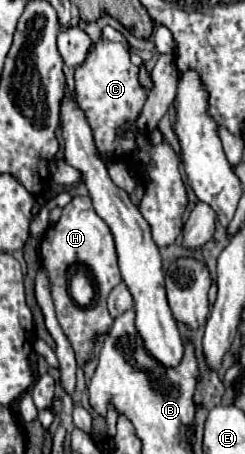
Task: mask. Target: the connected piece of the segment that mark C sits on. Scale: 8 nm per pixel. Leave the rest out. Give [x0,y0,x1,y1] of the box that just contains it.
[75,26,189,248]

